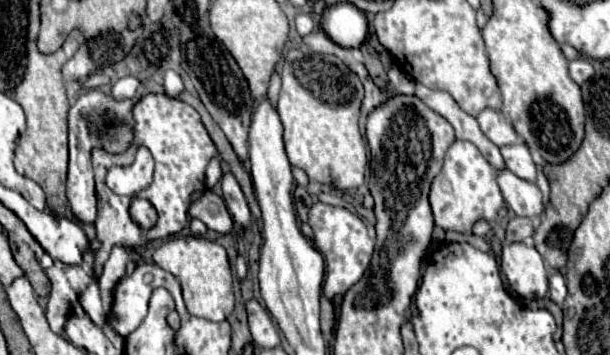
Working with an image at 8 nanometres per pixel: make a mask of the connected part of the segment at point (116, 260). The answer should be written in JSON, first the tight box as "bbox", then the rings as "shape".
{"bbox":[98,247,128,311],"shape":[[[114,247],[110,251],[108,261],[104,263],[104,271],[98,279],[100,291],[102,291],[102,303],[104,303],[104,311],[110,311],[112,305],[112,289],[114,285],[126,275],[126,263],[128,263],[128,253],[124,251],[124,247]]]}

